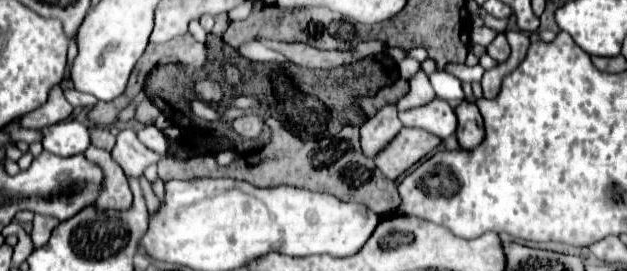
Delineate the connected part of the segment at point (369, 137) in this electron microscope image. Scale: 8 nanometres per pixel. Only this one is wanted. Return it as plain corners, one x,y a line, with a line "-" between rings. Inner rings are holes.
384,106
374,118
366,120
360,128
360,144
362,144
362,154
366,158
374,158
380,150
388,146
402,130
402,122
398,120
396,106

